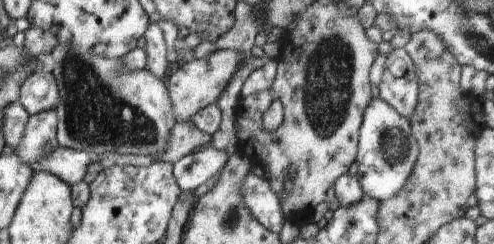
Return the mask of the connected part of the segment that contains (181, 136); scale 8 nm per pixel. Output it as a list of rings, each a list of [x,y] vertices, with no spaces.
[[[191,120],[176,121],[161,160],[174,164],[183,156],[209,146],[210,142],[210,136],[204,134]]]

